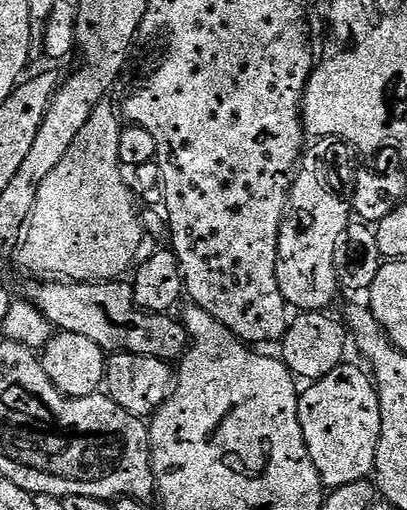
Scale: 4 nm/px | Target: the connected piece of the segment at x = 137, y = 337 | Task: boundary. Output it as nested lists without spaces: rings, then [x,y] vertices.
[[[36,281],[29,289],[28,295],[31,306],[37,307],[47,317],[53,328],[60,331],[78,333],[78,337],[90,337],[94,345],[98,345],[106,353],[128,351],[132,355],[145,355],[165,361],[176,361],[183,356],[190,342],[188,330],[184,328],[179,318],[171,319],[168,313],[153,313],[143,311],[136,306],[136,298],[132,292],[131,282],[101,281],[98,283],[77,283],[75,281]]]

